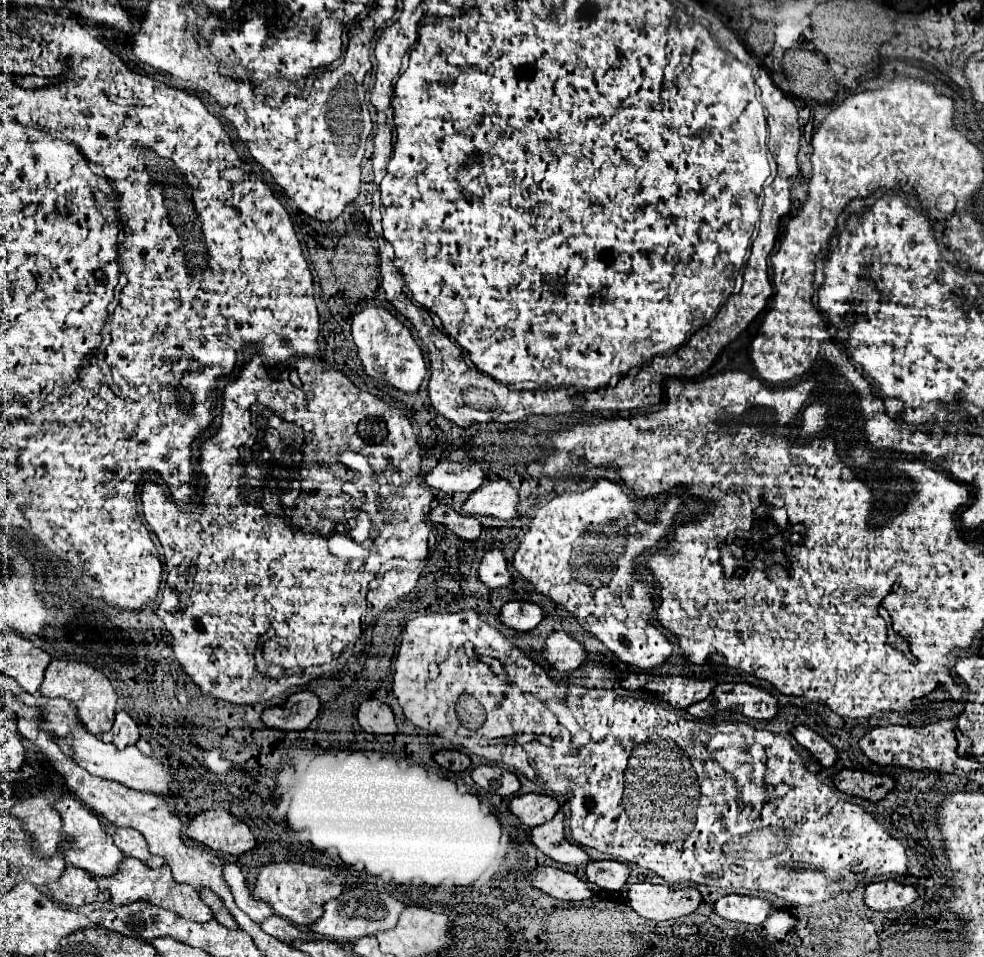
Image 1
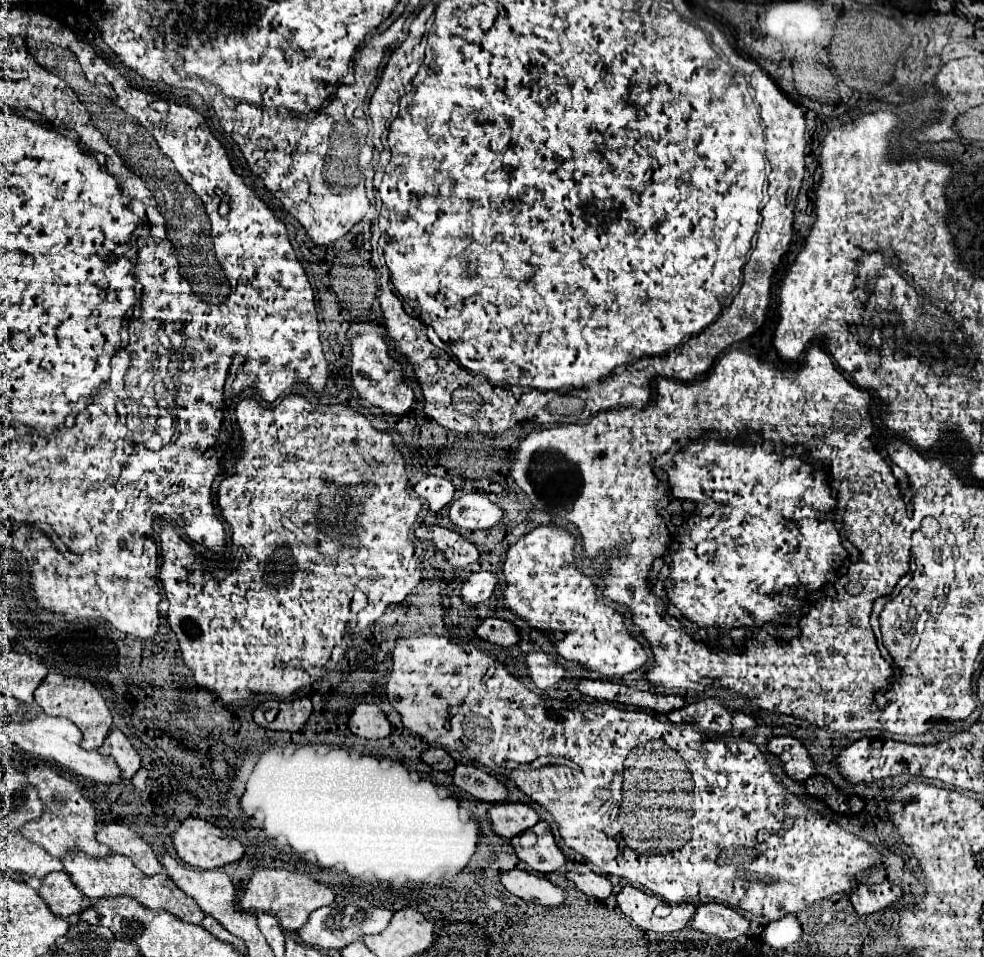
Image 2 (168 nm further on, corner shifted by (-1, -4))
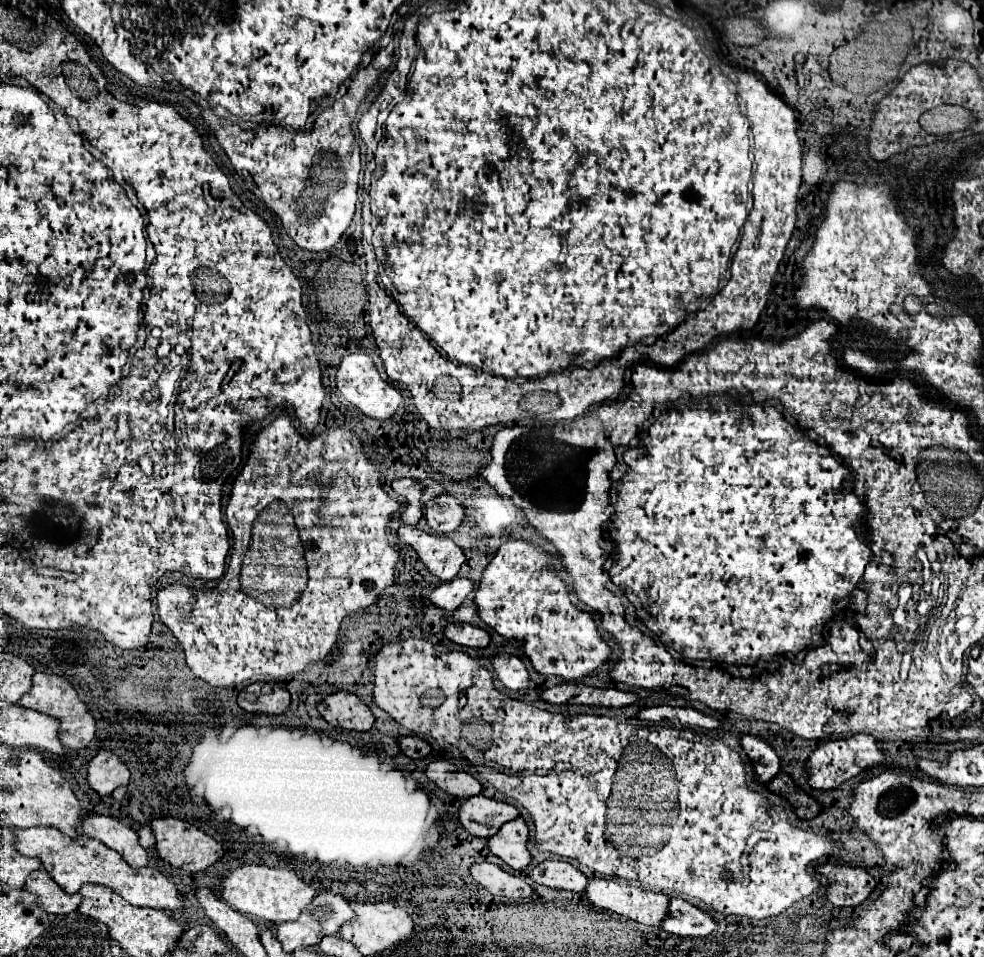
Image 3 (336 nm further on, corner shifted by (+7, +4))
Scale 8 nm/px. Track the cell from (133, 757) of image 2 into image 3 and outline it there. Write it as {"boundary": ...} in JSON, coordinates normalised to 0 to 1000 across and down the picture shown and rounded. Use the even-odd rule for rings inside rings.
{"boundary":[[[110,784],[100,786],[89,798],[89,819],[102,832],[112,832],[118,823],[128,821],[132,815],[130,803],[122,792]]]}

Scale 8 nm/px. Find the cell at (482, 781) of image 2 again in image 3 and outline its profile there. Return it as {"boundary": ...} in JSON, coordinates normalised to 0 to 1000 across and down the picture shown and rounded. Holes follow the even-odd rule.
{"boundary":[[[441,794],[433,800],[431,809],[451,828],[455,828],[457,832],[463,834],[478,834],[488,830],[490,821],[484,813],[480,813],[474,807],[463,807],[459,805],[459,798],[453,794]]]}

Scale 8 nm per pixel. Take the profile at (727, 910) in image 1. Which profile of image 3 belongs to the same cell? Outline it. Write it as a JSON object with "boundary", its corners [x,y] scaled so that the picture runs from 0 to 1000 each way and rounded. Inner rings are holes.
{"boundary":[[[681,938],[679,955],[673,961],[671,970],[685,976],[685,978],[711,978],[711,980],[715,980],[722,974],[726,974],[730,968],[724,961],[724,957],[720,957],[711,949],[699,945],[693,938]]]}

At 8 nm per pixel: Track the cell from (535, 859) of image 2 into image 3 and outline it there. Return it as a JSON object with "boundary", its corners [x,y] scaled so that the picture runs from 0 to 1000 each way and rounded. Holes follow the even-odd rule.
{"boundary":[[[530,855],[514,859],[506,871],[496,878],[496,888],[512,899],[522,909],[533,909],[539,903],[537,890],[537,865]]]}

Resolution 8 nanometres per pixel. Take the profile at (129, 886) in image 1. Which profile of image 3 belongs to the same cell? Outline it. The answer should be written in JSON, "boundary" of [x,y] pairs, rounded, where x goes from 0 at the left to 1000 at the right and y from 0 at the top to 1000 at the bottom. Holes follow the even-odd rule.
{"boundary":[[[39,863],[39,865],[26,865],[26,867],[14,867],[16,874],[16,888],[28,897],[41,897],[43,905],[49,913],[53,913],[55,922],[75,934],[81,930],[83,924],[102,924],[112,930],[116,930],[120,936],[124,936],[128,943],[136,947],[150,947],[161,951],[181,951],[185,949],[185,943],[181,938],[179,926],[165,915],[159,907],[146,905],[146,907],[132,907],[124,894],[104,880],[89,876],[87,871],[81,871],[79,876],[69,876],[57,865],[51,863]]]}

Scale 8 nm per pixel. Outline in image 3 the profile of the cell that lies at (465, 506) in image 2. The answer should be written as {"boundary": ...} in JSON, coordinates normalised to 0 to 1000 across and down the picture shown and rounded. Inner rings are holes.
{"boundary":[[[449,516],[433,525],[433,545],[443,558],[455,558],[463,554],[472,543],[472,531],[461,518]]]}

